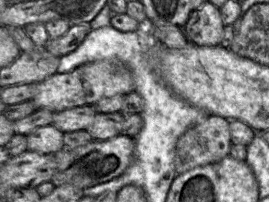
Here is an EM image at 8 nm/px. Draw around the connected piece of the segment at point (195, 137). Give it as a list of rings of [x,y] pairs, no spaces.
[[[206,116],[188,128],[176,143],[177,175],[220,162],[230,154],[231,145],[230,121],[220,116]]]

